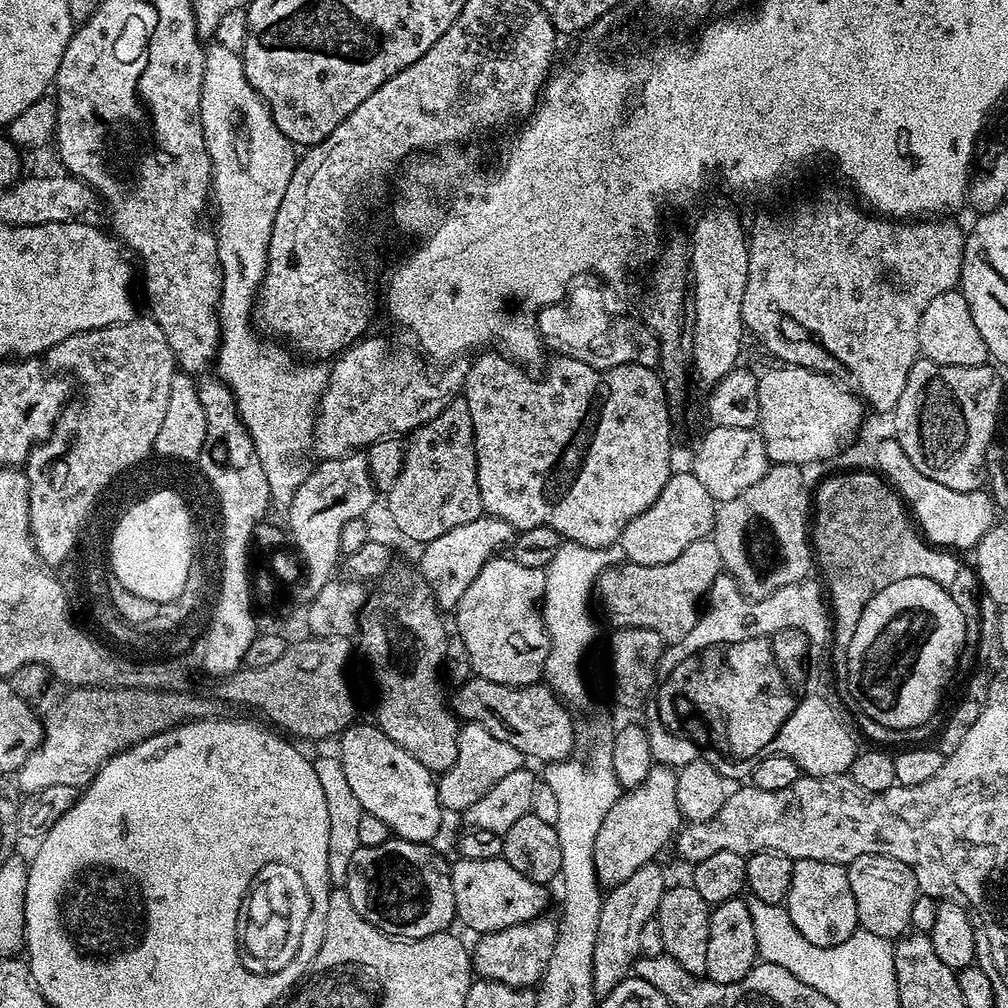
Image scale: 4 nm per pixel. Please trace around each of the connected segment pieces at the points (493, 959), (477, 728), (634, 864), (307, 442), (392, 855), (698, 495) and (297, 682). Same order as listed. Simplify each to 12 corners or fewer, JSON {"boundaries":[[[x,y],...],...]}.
{"boundaries":[[[539,917],[481,935],[473,969],[515,988],[537,985],[557,923]],[[465,723],[458,758],[439,773],[441,808],[462,814],[524,753]],[[653,766],[594,842],[601,885],[653,863],[682,827],[676,772]],[[212,170],[224,272],[214,372],[286,510],[329,369],[256,337],[254,301],[292,177]],[[389,838],[350,858],[354,910],[414,940],[456,920],[449,861]],[[673,471],[620,535],[625,561],[674,562],[709,539],[718,501]],[[347,636],[289,643],[215,695],[314,740],[357,719]]]}

